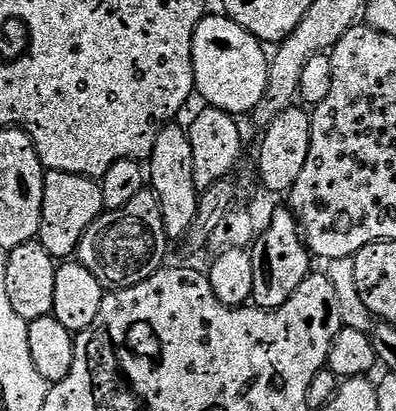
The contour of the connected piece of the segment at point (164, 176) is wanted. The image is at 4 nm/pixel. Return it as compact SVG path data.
M179 123L164 125L157 135L157 143L153 147L153 151L151 152L149 158L149 185L161 203L163 222L165 223L165 231L167 232L168 238L170 238L172 242L182 242L197 219L200 190L195 184L195 172L193 171L193 147L191 146L191 138L188 130L184 128L184 126L182 129L182 127L179 126Z

